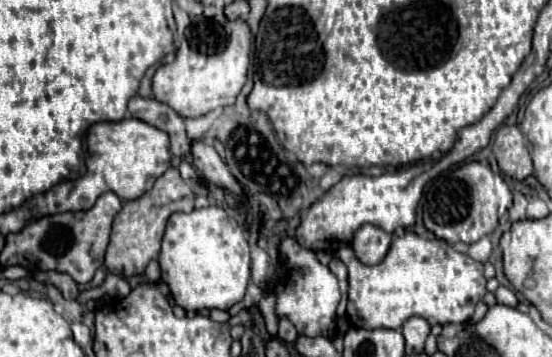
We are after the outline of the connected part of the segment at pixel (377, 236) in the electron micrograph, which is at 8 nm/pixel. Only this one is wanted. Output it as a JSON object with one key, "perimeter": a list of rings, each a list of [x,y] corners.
{"perimeter":[[[363,224],[363,228],[355,232],[355,238],[351,242],[355,256],[363,264],[379,264],[385,258],[389,244],[391,244],[391,234],[383,232],[373,224]]]}

